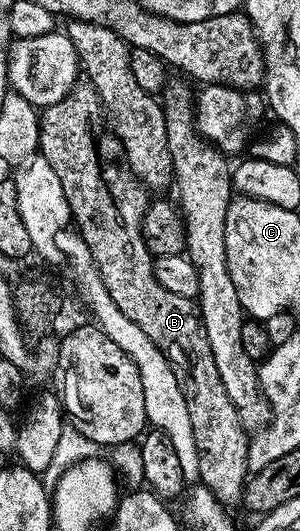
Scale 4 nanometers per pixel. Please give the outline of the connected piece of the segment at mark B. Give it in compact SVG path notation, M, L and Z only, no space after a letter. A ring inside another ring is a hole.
M82 83L76 86L69 96L39 114L40 118L40 148L39 156L45 157L54 167L58 179L62 179L62 191L66 195L68 212L81 239L90 247L90 255L98 267L98 275L102 275L102 283L106 283L106 291L110 291L110 299L118 303L118 311L122 311L126 319L131 319L142 328L155 345L167 356L175 378L178 379L182 393L186 397L186 407L189 408L190 425L194 430L194 441L198 447L199 484L205 485L214 493L225 507L239 502L244 495L244 483L250 472L247 465L249 436L241 426L237 409L230 401L226 387L222 384L213 352L210 350L204 324L201 321L199 304L191 297L171 294L162 287L153 275L151 253L145 247L144 234L141 231L141 221L145 217L148 204L152 200L149 188L144 185L128 166L118 163L108 164L100 170L100 157L96 154L96 141L92 138L92 103L99 97L95 87ZM129 250L139 250L144 258L140 261L140 269L136 269L135 260L124 261L130 254Z

